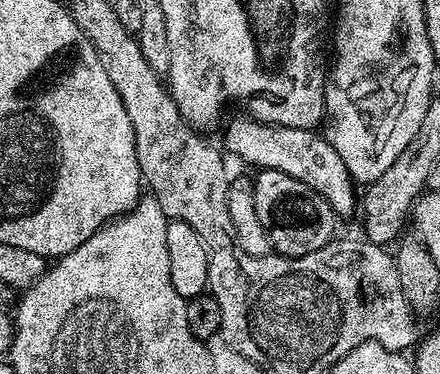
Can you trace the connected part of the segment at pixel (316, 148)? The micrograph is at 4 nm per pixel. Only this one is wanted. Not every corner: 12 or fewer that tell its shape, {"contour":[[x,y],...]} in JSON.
{"contour":[[244,112],[224,130],[229,155],[286,172],[357,213],[342,156],[315,129],[269,126]]}

